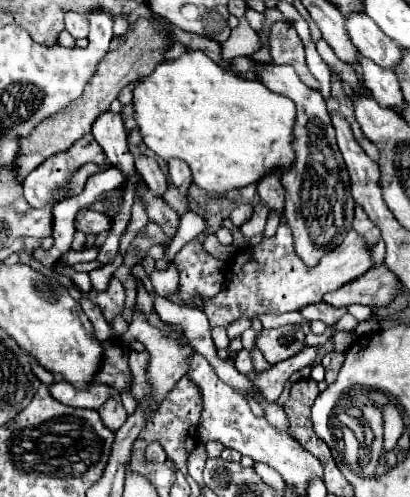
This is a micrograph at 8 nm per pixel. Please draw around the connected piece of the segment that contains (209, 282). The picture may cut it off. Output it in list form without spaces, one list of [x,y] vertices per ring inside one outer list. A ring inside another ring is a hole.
[[[193,240],[185,244],[173,258],[179,270],[179,298],[183,304],[193,304],[197,298],[213,298],[219,294],[225,280],[225,262],[205,252],[203,244]]]

